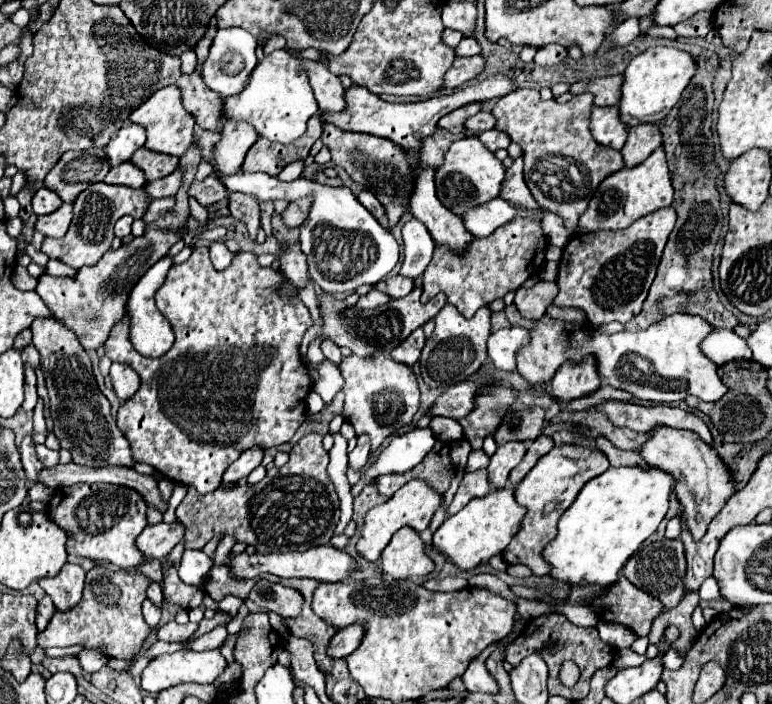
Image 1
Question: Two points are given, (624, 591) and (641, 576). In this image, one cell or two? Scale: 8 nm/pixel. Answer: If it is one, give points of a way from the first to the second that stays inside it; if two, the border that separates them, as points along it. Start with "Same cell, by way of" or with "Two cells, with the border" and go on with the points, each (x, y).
Two cells, with the border (624, 575), (636, 588), (643, 590), (650, 596), (654, 596), (654, 598), (658, 598), (664, 605), (664, 609)

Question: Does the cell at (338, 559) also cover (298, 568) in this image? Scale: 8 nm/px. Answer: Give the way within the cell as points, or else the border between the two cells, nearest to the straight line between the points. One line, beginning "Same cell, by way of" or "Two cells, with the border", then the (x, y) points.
Same cell, by way of (311, 568)

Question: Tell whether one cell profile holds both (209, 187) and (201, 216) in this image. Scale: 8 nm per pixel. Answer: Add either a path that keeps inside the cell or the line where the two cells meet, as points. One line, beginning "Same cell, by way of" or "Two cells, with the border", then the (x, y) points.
Two cells, with the border (189, 198), (195, 198), (202, 206), (204, 206), (204, 208), (210, 210)

